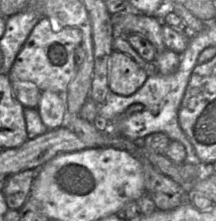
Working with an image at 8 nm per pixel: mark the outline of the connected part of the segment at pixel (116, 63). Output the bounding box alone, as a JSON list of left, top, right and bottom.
[108,51,148,96]

